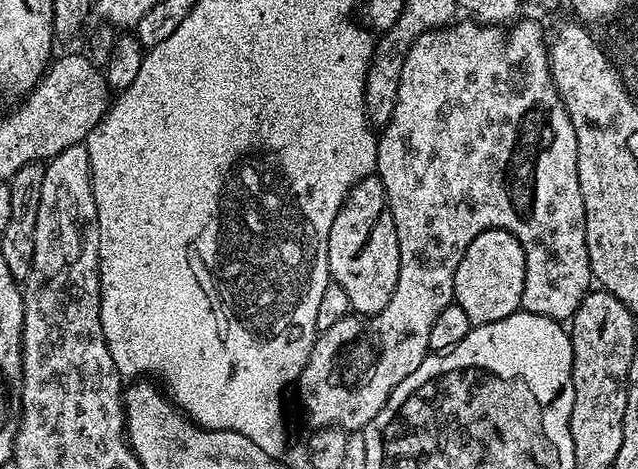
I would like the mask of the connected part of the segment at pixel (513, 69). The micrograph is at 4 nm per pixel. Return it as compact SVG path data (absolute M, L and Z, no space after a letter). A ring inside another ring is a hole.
M520 18L514 25L508 26L506 30L499 25L484 25L478 21L466 21L467 23L459 23L460 21L452 22L450 25L432 31L426 35L419 36L414 43L407 49L407 54L403 57L403 68L401 69L401 77L399 78L399 88L397 89L397 97L393 105L393 113L389 117L389 121L378 132L377 142L379 148L377 149L377 161L375 166L380 181L383 183L383 188L387 194L387 208L391 210L393 217L393 225L397 225L397 241L399 242L399 272L397 273L397 289L393 289L393 297L389 301L389 305L385 305L385 309L381 309L381 313L376 315L369 315L360 317L354 313L348 313L343 319L337 321L335 325L330 326L329 329L318 332L315 344L311 350L309 361L305 365L305 369L299 374L299 382L297 390L299 390L299 403L303 406L303 411L307 414L307 419L312 424L312 428L318 429L320 427L338 427L350 433L366 428L368 423L373 421L373 417L377 417L377 413L389 401L389 397L393 393L393 389L397 389L397 385L401 385L401 381L405 381L405 377L409 377L409 373L413 373L413 369L417 369L417 365L421 365L421 361L427 358L429 352L427 346L429 345L429 332L433 329L433 321L437 321L437 313L441 313L441 309L449 306L455 297L455 274L457 273L457 265L461 265L461 257L465 257L465 249L469 249L469 245L481 233L486 231L508 231L513 238L521 245L521 249L525 253L525 289L523 290L523 301L521 304L522 310L533 313L534 315L544 315L547 319L554 319L556 321L570 320L574 315L583 296L587 294L589 288L593 283L593 276L591 273L591 262L589 261L589 249L585 241L585 201L581 197L581 185L577 177L577 133L573 131L571 118L567 112L567 106L563 104L563 99L559 96L559 90L555 88L555 82L551 80L551 65L549 62L549 47L545 42L545 35L543 39L543 31L531 19Z

